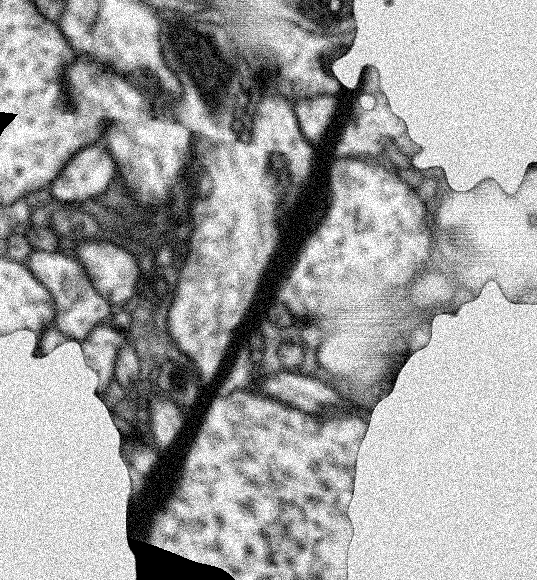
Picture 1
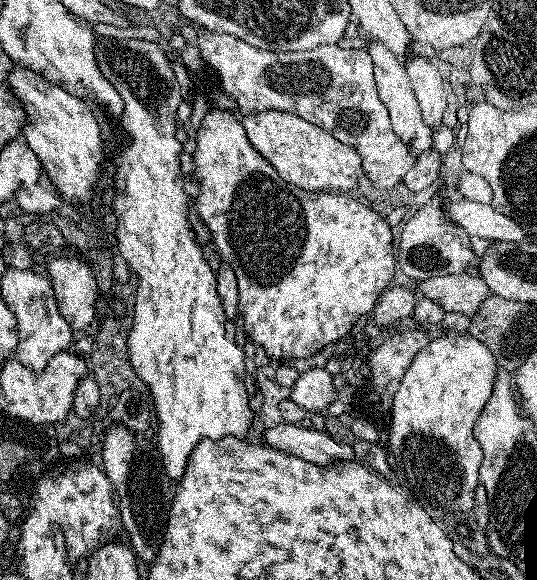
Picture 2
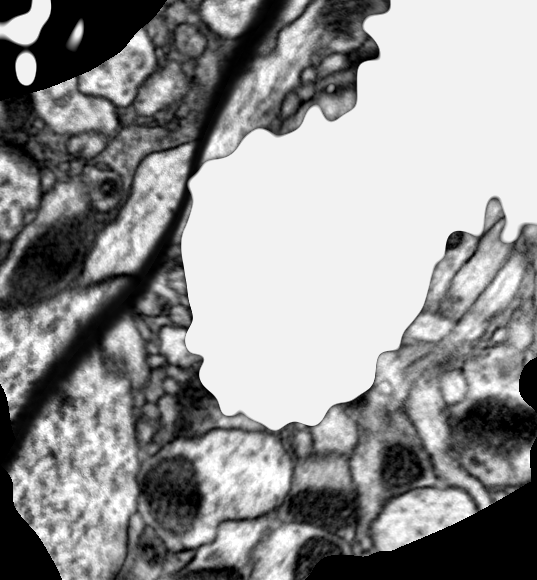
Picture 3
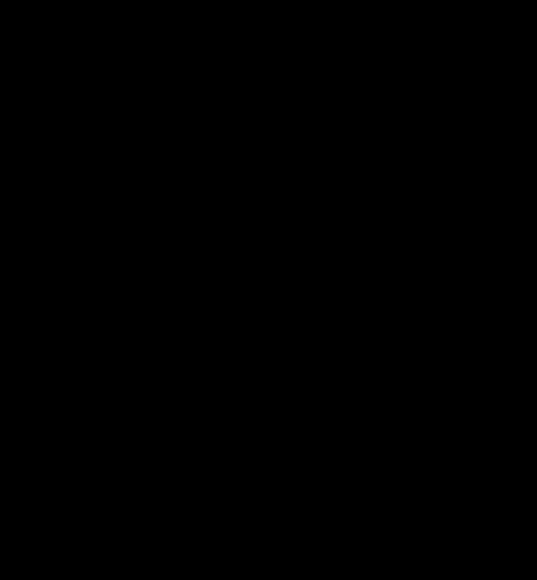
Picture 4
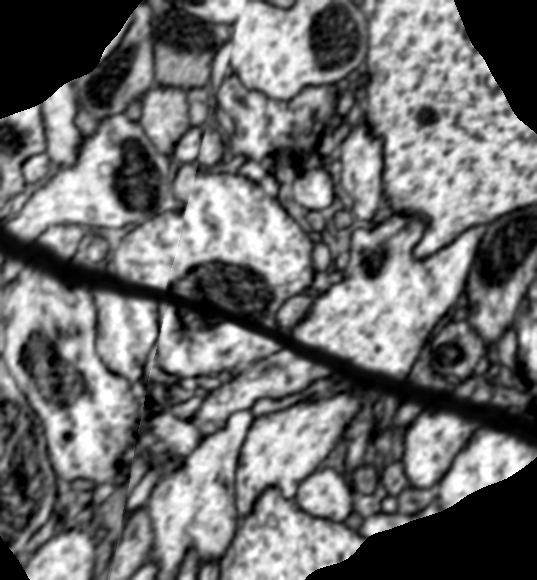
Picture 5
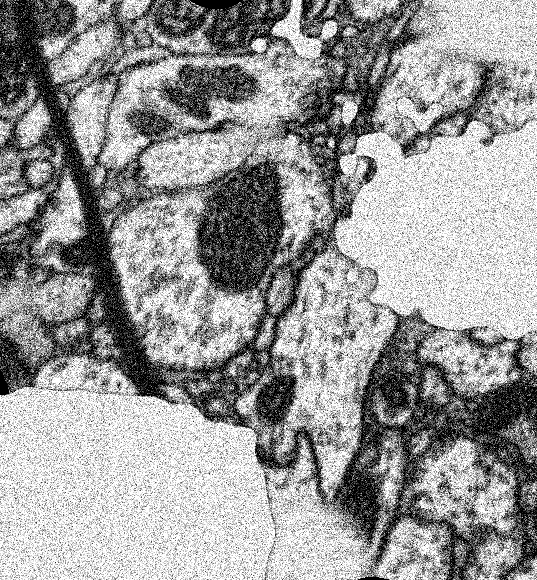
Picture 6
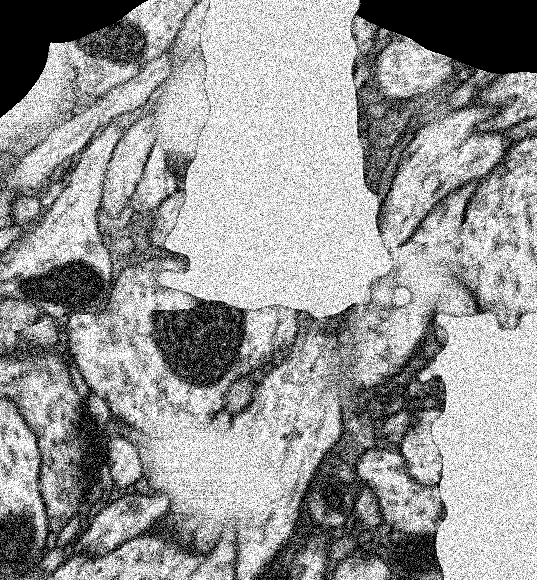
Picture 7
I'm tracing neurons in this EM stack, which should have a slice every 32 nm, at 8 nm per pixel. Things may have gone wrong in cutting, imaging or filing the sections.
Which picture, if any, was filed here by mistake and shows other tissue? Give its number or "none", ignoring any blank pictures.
none

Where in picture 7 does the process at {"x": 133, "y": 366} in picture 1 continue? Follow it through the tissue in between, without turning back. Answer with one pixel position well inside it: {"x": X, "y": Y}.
{"x": 366, "y": 514}

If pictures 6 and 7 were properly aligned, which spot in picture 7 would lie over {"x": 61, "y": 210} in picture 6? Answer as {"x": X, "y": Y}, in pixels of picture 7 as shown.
{"x": 35, "y": 248}

